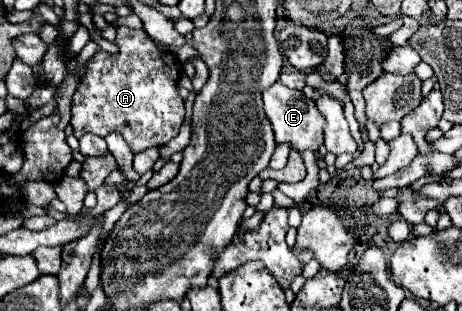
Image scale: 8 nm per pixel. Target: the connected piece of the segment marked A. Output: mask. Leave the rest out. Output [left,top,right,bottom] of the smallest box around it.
[71,28,185,152]

